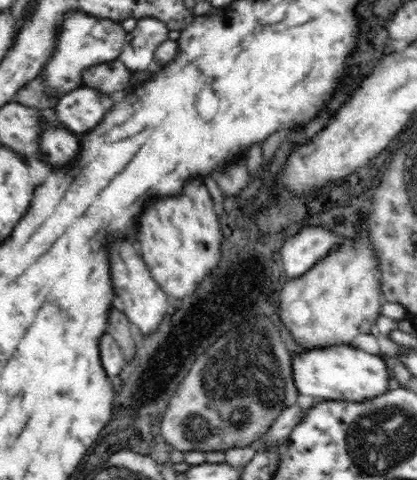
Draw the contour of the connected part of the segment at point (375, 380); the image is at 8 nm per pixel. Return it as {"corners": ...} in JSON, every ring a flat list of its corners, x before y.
{"corners":[[345,344,311,348,309,351,299,351,293,359,293,382,300,395,362,402,385,395,395,386,387,373,386,362,382,355,369,355,360,348]]}

